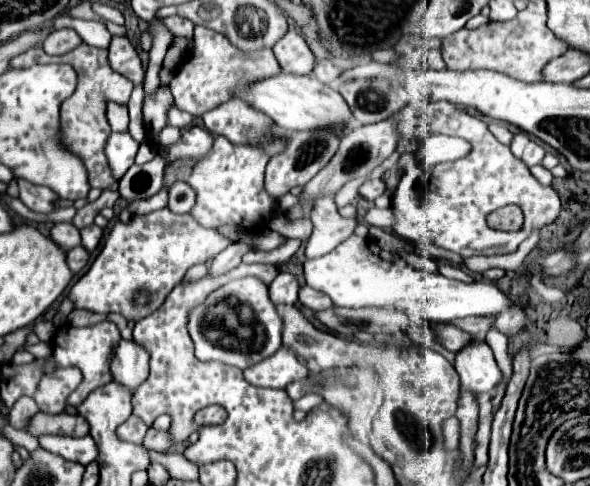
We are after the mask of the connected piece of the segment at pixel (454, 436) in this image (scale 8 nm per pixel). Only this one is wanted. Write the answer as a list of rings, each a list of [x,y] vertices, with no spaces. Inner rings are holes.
[[[450,418],[444,422],[442,426],[442,436],[444,436],[444,448],[450,452],[458,446],[458,420],[456,418]]]

